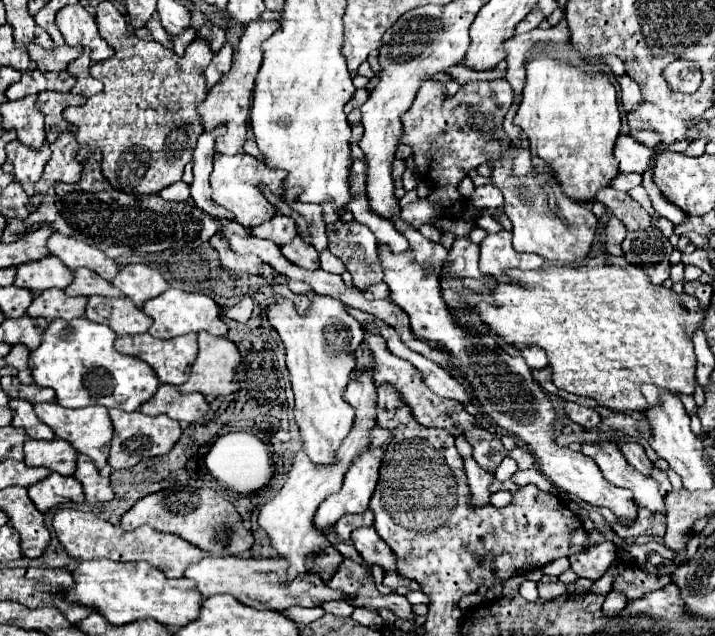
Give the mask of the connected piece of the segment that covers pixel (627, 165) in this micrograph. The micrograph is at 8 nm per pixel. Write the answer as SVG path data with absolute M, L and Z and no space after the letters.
M620 134L620 138L616 140L616 146L614 146L614 156L620 162L622 174L628 174L628 172L642 174L648 168L648 160L650 160L650 156L654 156L654 150L644 146L636 138Z

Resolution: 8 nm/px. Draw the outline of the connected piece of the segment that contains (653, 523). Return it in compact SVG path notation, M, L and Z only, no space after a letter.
M638 510L638 518L636 518L636 526L620 526L620 524L612 524L614 532L618 536L624 538L636 538L642 534L648 536L664 536L666 532L666 514L652 514L650 510Z

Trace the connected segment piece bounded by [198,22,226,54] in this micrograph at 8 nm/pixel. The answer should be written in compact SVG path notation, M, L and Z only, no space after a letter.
M206 22L204 24L204 28L200 30L202 34L198 34L198 36L204 36L204 32L206 32L206 36L208 36L208 32L210 32L210 50L216 54L222 46L224 46L224 42L226 42L226 38L224 38L224 28L216 28L216 26L212 26L210 22Z

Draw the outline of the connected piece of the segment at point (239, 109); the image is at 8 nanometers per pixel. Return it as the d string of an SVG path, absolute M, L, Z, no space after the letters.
M258 20L248 24L248 28L244 30L240 44L238 44L238 52L234 54L234 64L230 68L228 74L222 76L222 80L208 92L206 100L198 106L198 114L200 114L200 124L204 126L206 132L214 130L216 126L224 124L226 126L226 134L216 138L214 144L214 152L220 154L238 154L246 142L246 132L248 132L248 120L250 120L250 106L252 106L252 94L254 94L254 80L256 74L260 70L262 64L262 42L268 40L276 28L280 26L280 22L266 22L266 20Z

